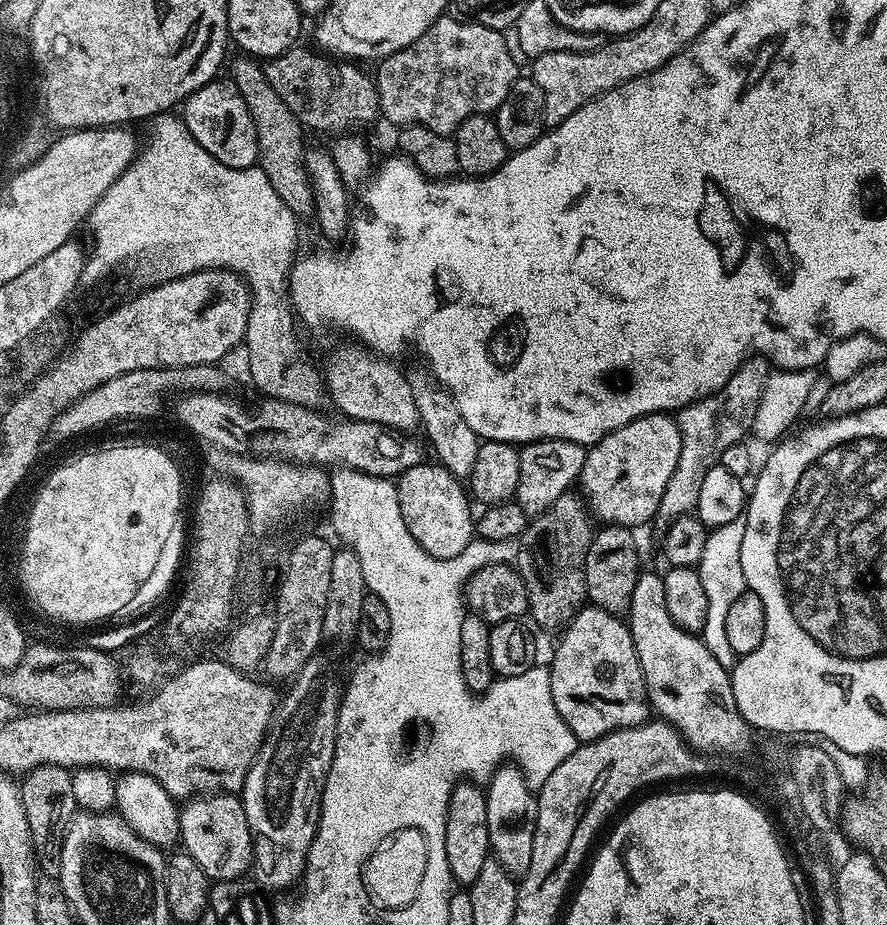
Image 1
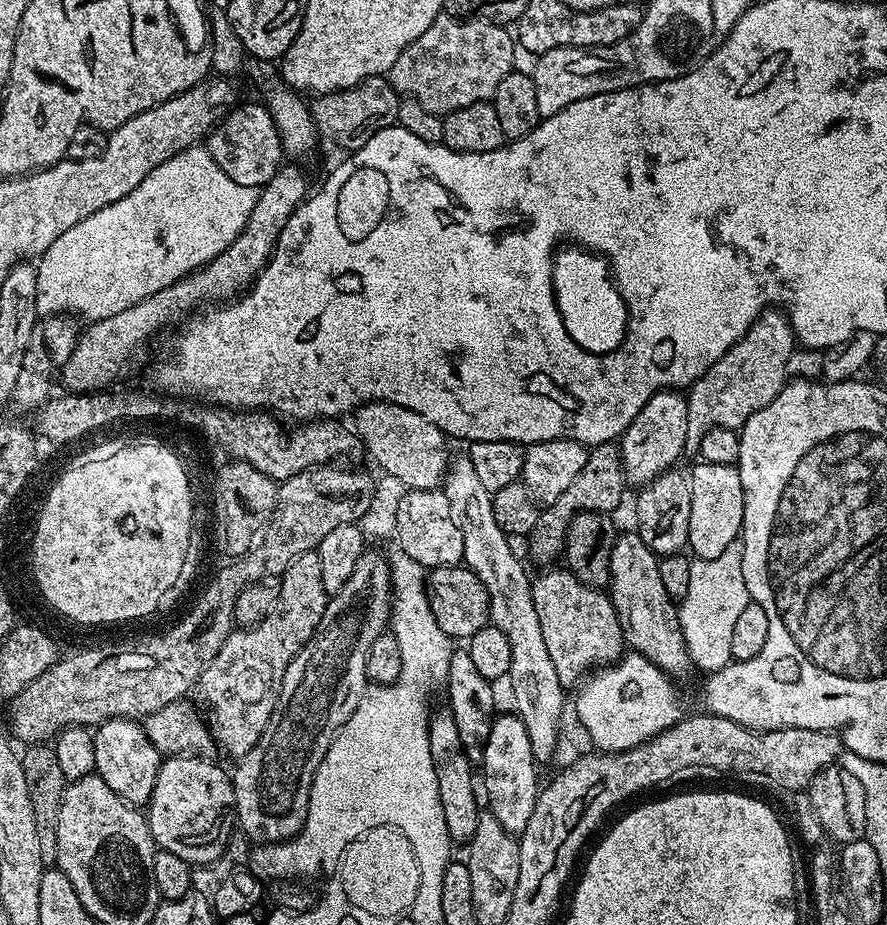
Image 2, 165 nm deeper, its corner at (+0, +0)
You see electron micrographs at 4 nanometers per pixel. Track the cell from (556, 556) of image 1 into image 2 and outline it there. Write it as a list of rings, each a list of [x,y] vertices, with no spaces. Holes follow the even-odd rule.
[[[609,442],[595,445],[586,458],[586,466],[578,473],[578,478],[570,482],[562,495],[553,504],[547,505],[538,518],[538,526],[528,538],[528,554],[531,563],[552,566],[561,559],[564,550],[564,539],[568,536],[568,527],[573,518],[580,512],[611,513],[624,500],[626,479],[624,472],[624,457],[620,455],[619,443]]]

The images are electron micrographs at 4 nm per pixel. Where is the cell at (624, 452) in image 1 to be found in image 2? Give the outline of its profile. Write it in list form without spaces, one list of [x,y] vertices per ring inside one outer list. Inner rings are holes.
[[[683,391],[655,392],[635,416],[634,422],[619,437],[620,455],[624,457],[625,479],[632,485],[648,484],[661,473],[675,467],[676,460],[685,453],[688,398]]]

